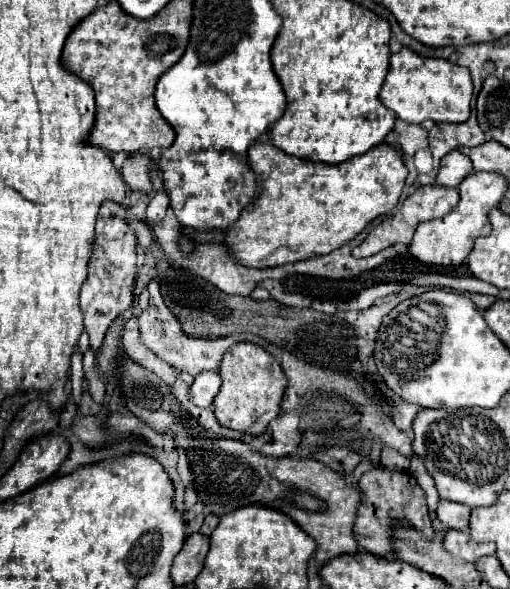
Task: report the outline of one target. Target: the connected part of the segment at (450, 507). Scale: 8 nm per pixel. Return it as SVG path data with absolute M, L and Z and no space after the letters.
M439 500L435 512L437 512L437 518L441 520L441 524L445 524L447 528L469 530L469 514L471 514L469 506L457 504L457 502Z

